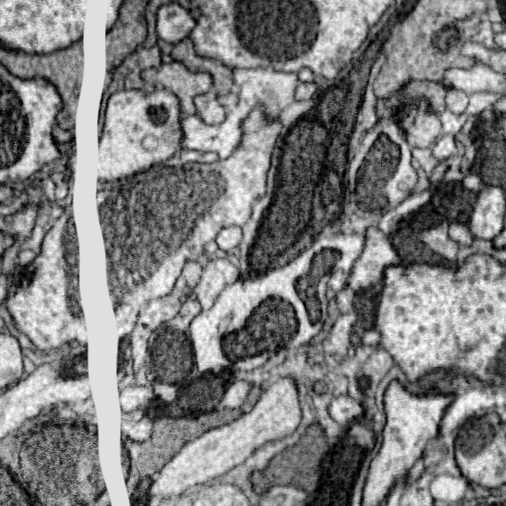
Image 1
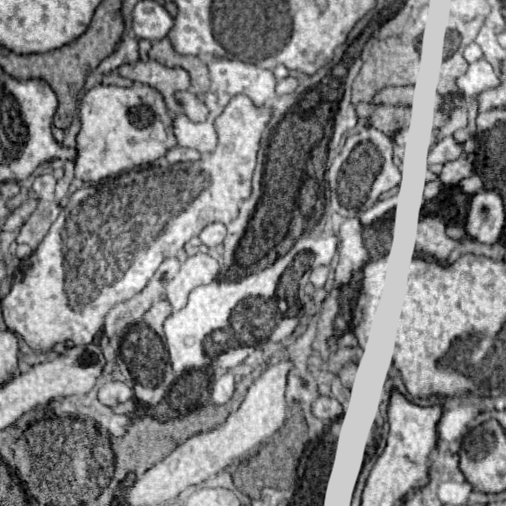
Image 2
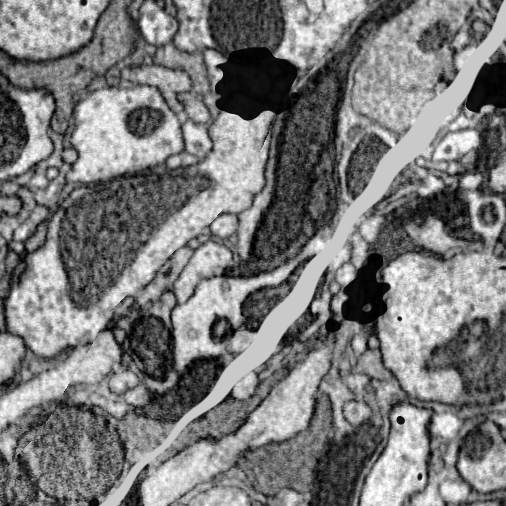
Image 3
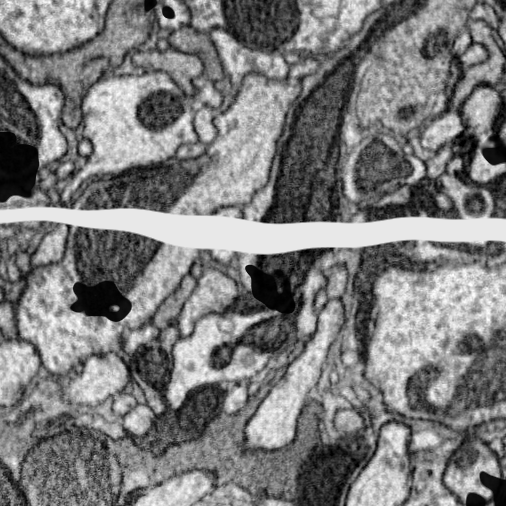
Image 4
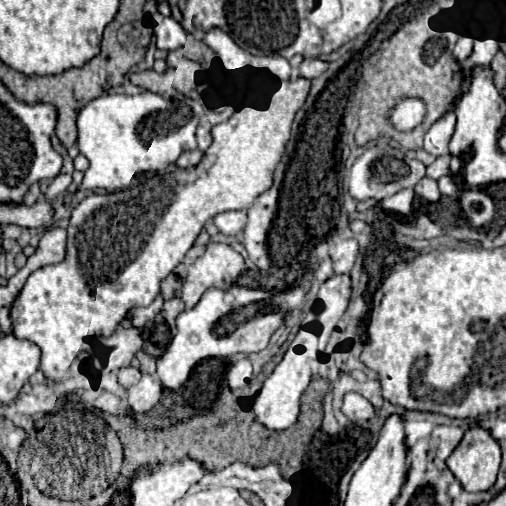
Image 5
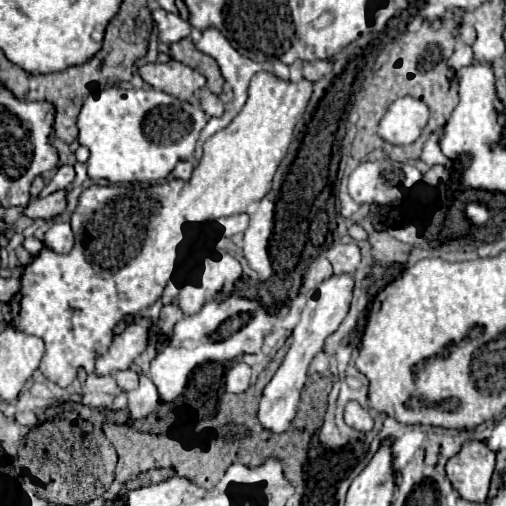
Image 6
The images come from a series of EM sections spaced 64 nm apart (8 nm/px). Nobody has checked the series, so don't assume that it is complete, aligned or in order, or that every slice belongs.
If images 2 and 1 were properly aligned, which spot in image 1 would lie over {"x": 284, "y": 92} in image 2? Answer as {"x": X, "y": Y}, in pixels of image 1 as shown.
{"x": 308, "y": 93}

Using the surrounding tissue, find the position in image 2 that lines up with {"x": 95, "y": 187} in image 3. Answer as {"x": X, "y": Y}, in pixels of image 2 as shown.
{"x": 98, "y": 186}

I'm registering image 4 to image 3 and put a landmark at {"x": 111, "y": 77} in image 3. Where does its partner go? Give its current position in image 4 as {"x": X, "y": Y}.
{"x": 123, "y": 64}

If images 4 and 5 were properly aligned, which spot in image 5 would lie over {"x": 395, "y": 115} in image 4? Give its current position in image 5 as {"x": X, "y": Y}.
{"x": 397, "y": 118}

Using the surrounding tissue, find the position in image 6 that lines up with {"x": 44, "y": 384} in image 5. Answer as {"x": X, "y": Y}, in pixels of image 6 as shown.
{"x": 47, "y": 377}

